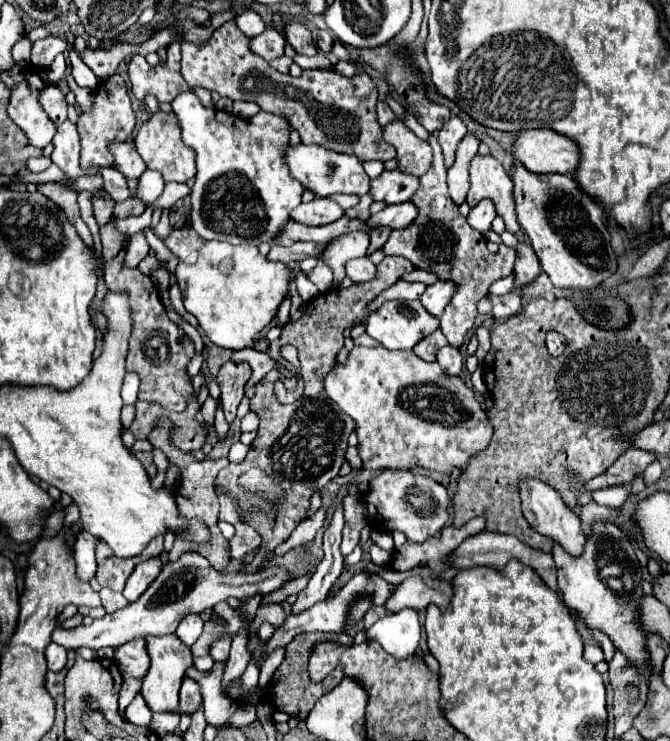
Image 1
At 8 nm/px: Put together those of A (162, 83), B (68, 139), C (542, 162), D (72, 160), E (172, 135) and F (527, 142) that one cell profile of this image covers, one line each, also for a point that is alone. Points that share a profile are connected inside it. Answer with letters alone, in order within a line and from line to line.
A
B D
C F
E

